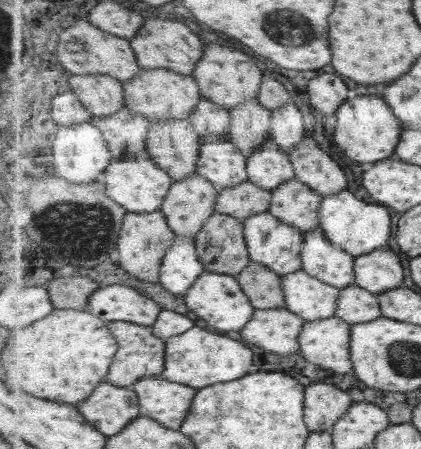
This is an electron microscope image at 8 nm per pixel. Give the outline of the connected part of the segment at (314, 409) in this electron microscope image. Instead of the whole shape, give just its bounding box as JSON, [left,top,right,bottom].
[305,385,354,432]

